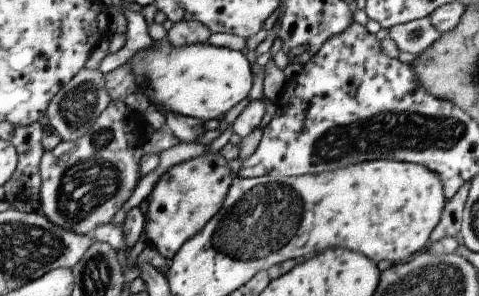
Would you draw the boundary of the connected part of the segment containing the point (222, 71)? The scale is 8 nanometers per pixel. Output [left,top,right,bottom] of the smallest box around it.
[126,37,252,122]

